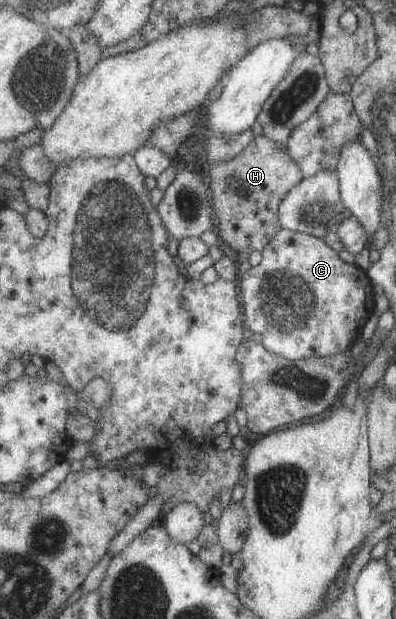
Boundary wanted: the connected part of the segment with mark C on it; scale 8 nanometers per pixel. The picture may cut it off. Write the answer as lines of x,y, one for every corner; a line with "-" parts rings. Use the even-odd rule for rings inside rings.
280,228
275,233
275,236
270,238
270,241
265,245
261,254
262,259
259,264
252,266
244,273
239,273
239,290
241,291
241,300
243,300
241,306
243,306
244,326
245,328
249,328
249,331
257,332
257,334
261,336
260,343
265,347
265,350
278,357
294,361
311,357
327,358
331,355
343,352
345,349
351,348
352,344
359,339
363,325
373,314
373,308
375,308
374,284
367,278
365,271
356,264
345,263
339,258
335,250
325,244
323,239
283,228

